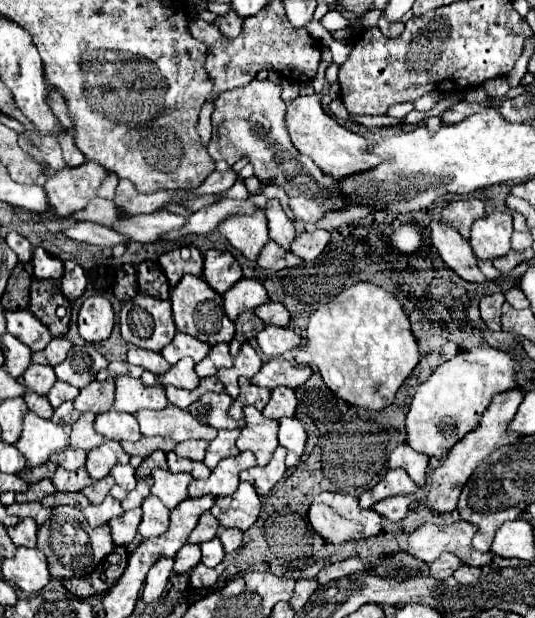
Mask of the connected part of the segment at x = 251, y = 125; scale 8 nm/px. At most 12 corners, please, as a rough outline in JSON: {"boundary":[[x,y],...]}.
{"boundary":[[281,86],[223,92],[209,154],[285,188],[317,224],[351,202],[289,140]]}

